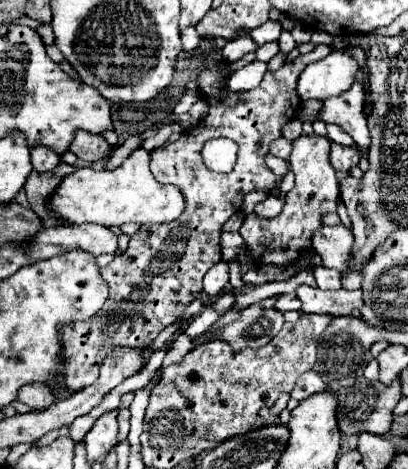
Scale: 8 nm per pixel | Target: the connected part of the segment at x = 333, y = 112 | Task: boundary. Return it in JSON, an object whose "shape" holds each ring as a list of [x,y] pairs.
{"shape":[[[357,81],[349,91],[345,91],[345,95],[325,99],[317,119],[321,119],[323,123],[339,125],[345,133],[353,137],[355,141],[353,145],[367,155],[371,145],[371,135],[367,119],[363,115],[363,103],[365,103],[365,89],[363,83]]]}

